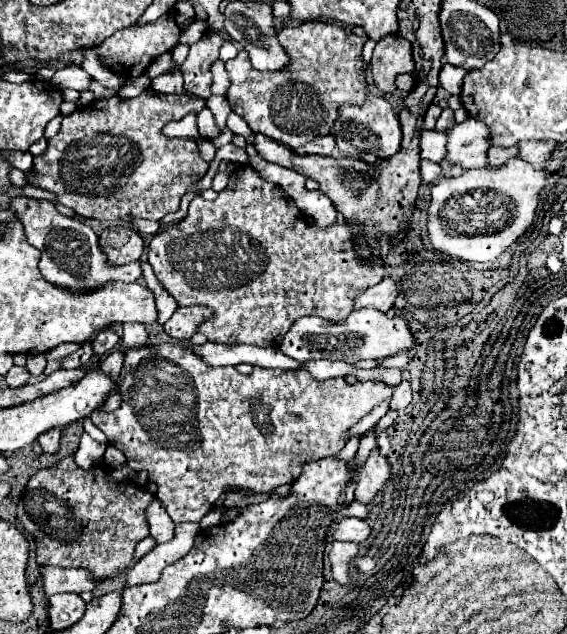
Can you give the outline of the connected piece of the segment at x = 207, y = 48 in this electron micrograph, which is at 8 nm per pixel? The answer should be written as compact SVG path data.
M207 29L199 43L193 43L185 63L181 65L181 73L185 77L185 89L203 99L211 97L211 65L219 59L219 49L223 41L231 41L225 29L215 31Z

